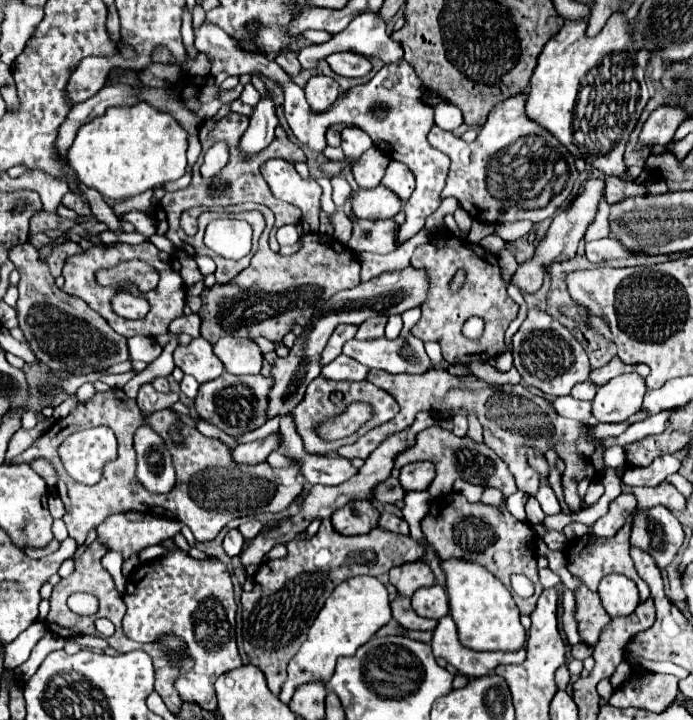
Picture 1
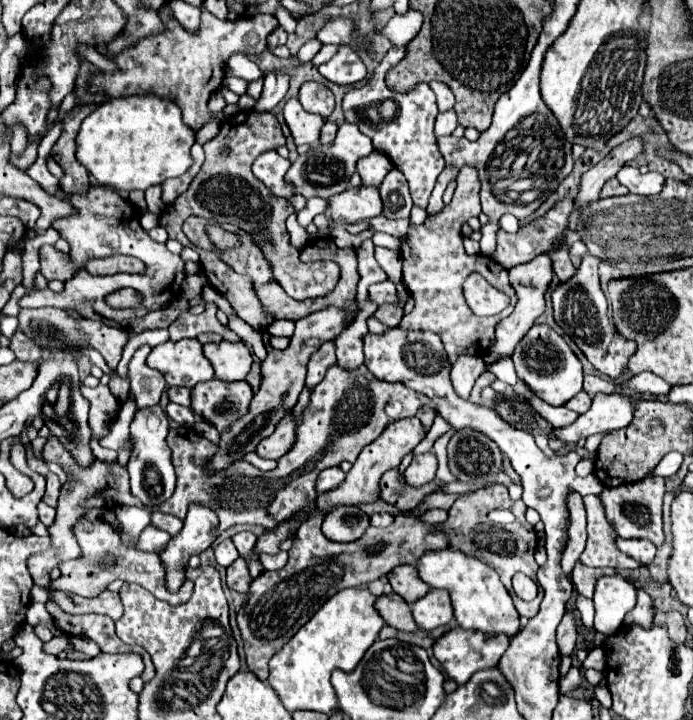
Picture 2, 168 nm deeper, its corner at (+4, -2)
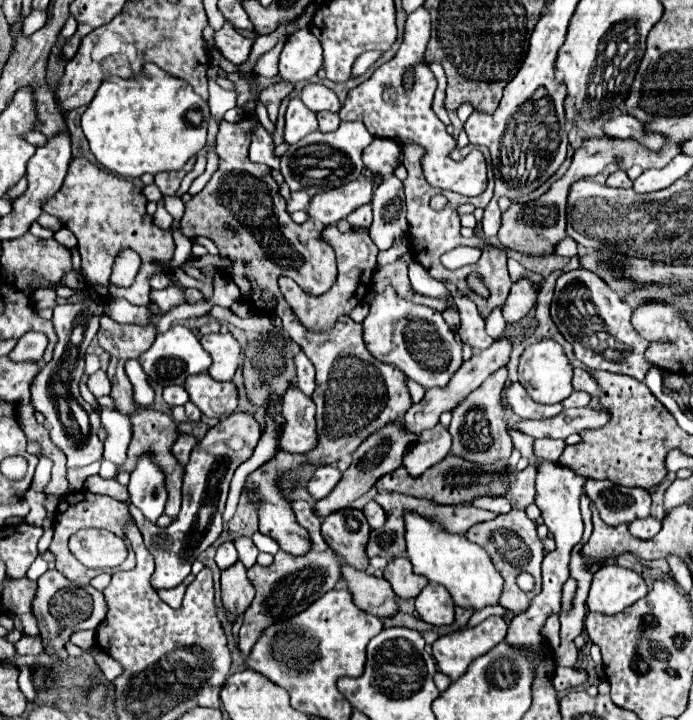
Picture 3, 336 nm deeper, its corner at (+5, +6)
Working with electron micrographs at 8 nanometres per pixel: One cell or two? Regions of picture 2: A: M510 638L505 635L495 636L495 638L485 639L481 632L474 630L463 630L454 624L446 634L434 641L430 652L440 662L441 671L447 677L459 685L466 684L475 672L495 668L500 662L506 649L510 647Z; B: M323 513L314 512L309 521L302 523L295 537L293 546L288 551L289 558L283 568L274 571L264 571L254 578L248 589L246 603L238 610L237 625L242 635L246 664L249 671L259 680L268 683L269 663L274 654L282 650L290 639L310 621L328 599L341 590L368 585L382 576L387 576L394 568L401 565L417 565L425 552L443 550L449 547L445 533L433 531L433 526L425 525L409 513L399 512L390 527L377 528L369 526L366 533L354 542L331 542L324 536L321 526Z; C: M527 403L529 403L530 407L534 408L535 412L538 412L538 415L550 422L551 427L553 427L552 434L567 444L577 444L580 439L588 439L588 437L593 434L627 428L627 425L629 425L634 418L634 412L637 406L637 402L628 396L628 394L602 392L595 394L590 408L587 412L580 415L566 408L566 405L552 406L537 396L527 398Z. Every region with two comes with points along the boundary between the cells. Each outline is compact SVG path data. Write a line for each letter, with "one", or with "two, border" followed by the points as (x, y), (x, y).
A: one
B: one
C: two, border (579, 415), (572, 423), (553, 429)

